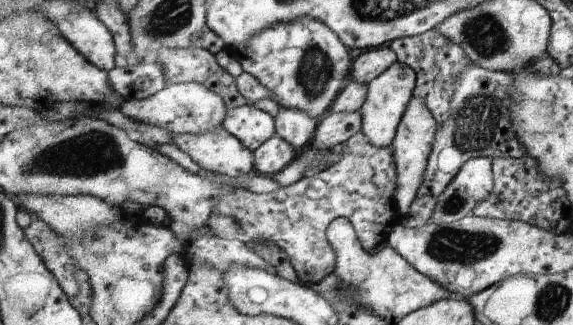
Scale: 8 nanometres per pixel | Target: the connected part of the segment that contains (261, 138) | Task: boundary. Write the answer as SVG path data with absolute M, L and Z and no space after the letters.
M248 103L237 108L229 108L223 126L253 152L277 133L275 116Z

